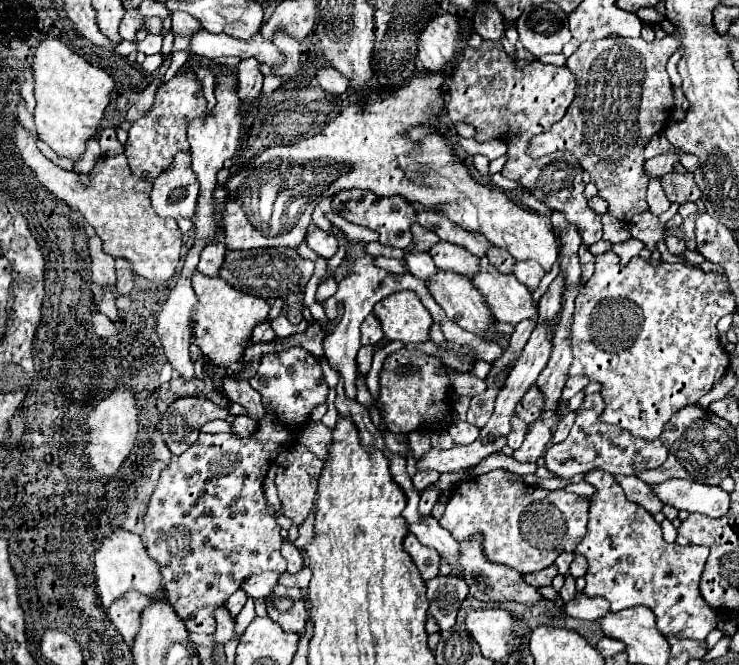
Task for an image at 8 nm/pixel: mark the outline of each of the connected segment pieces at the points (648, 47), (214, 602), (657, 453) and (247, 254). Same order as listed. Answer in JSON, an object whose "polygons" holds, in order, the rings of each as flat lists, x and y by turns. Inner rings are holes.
{"polygons":[[[675,35,654,39,652,43,646,43,642,37,618,37,612,39,612,45,604,45,604,41,582,43,566,63,576,77,576,97,560,123,530,139,528,155,538,159,558,149,572,151,584,171,590,173,598,195,608,201,608,213,612,217,630,221,634,215,648,211,644,147,656,133,668,127,674,93,666,63,678,47,680,39]],[[302,347,266,353,260,359,258,373,248,383,262,395,266,411,256,434,241,438,232,433,202,433,198,441,182,455,172,457,166,469,160,473,160,481,144,515,142,539,146,551,160,565,168,601,176,607,176,613,186,621,186,627,192,633,216,631,216,607,224,605,248,575,262,571,284,571,284,557,280,555,280,525,276,523,276,511,264,497,262,483,270,463,274,463,280,453,297,443,298,433,308,423,312,409,324,403,328,397,328,385,324,381,320,363]],[[600,393,584,397,568,439,560,445,552,445,546,451,546,455,544,455,546,469,550,469,552,473,556,473,562,479,572,479,576,473,590,473,592,469,602,469,606,473,620,473,620,475,636,475,636,471,658,469,666,461,670,445,690,427,690,423,694,423,696,419,700,419,704,415,710,415,708,411,700,409,698,405,678,411,678,415,672,415,668,427,664,427,664,433,660,435,660,439,648,443,644,439,632,439,632,435,628,435,628,431,624,431,624,429,600,423,602,409,604,409,604,405,600,399]],[[264,247,264,249,248,249,248,251,226,251,224,263,220,267,220,277,228,281,238,291,256,295,260,299,270,299,276,295,286,295,288,303,288,321,298,325,302,321,302,301,304,287,314,273,314,261,298,255,296,249,288,247]]]}

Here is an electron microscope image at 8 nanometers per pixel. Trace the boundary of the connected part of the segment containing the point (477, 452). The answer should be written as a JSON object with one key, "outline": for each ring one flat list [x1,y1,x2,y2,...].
{"outline":[[478,439,470,445,456,445,454,449,430,449,416,461,418,471,438,471,448,473,456,469,468,469,478,465,484,457,500,451,506,445,506,439,496,439,496,443,480,443]]}

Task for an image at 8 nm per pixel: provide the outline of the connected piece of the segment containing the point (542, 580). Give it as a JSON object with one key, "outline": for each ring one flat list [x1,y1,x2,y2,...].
{"outline":[[552,565,552,567,548,567,548,569,538,571,538,573,522,575,522,579,524,579,528,585,532,585,532,587,546,587,546,585,550,585,550,583,552,583,552,579,554,579,556,575,558,575,556,565]]}

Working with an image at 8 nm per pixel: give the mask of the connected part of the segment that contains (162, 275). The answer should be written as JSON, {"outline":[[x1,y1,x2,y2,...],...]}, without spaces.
{"outline":[[22,125,14,127,12,141,18,147,22,161,36,173,38,181,58,199,62,199,72,209,80,211,84,219,94,227,96,235,102,239,102,249,106,255,130,261,134,275,142,275,150,281,166,281,172,277,180,259,182,231,174,219,164,219,156,215,150,205,152,183,146,179,136,179,128,167,126,155,100,157,90,171,90,183,82,185,74,171,64,171,52,161,48,161,36,147,36,137]]}

